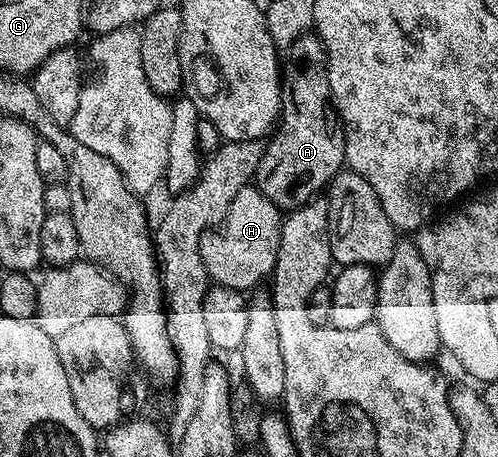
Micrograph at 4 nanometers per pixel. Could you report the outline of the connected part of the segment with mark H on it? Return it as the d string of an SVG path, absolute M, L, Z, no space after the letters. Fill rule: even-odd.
M249 184L241 188L222 226L218 227L217 232L204 234L201 240L201 258L208 279L214 285L244 292L262 287L259 285L263 281L266 283L275 272L283 219L279 207L273 204L273 200L269 200L269 196L260 192L258 185Z

